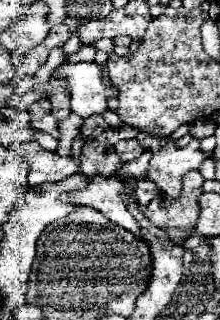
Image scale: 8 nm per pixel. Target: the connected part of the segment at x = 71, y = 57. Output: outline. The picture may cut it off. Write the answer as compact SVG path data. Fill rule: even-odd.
M82 46L78 52L74 52L74 54L68 54L66 56L66 62L68 64L76 64L76 62L88 62L88 60L94 60L94 48L90 48L90 46Z

